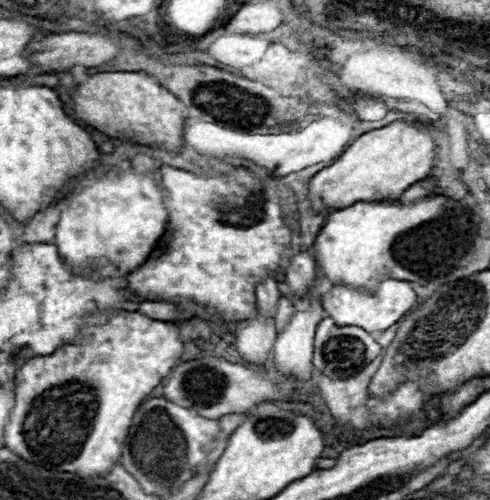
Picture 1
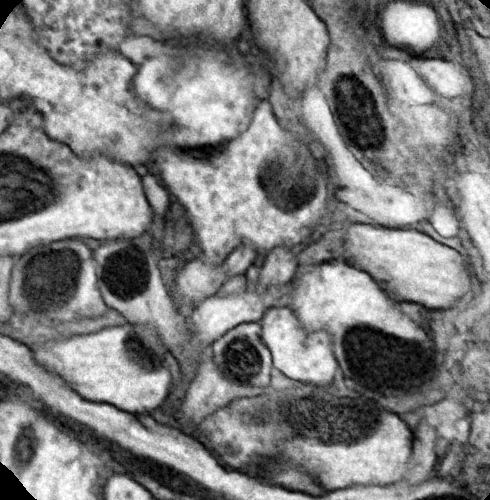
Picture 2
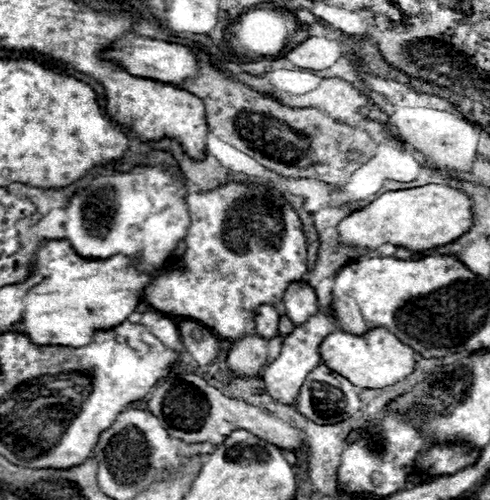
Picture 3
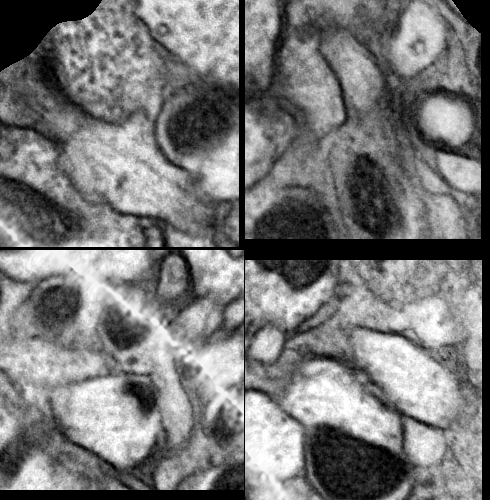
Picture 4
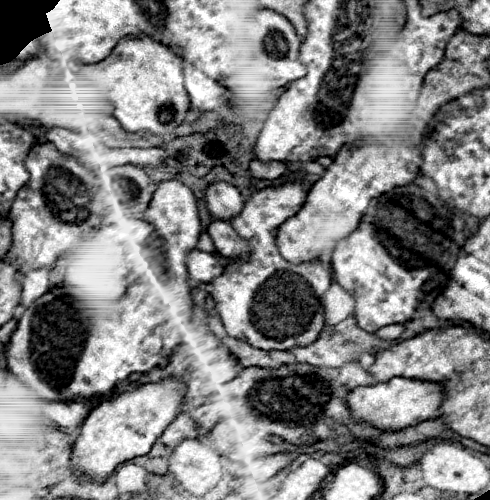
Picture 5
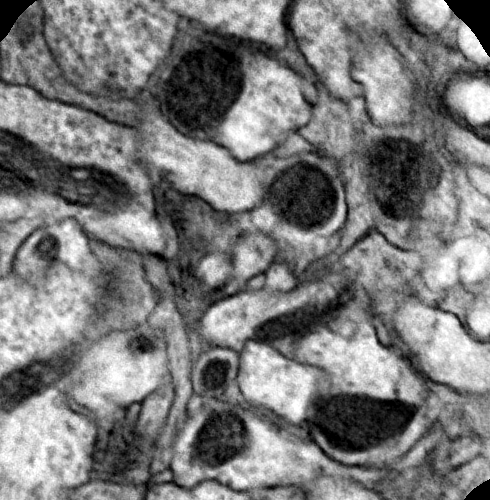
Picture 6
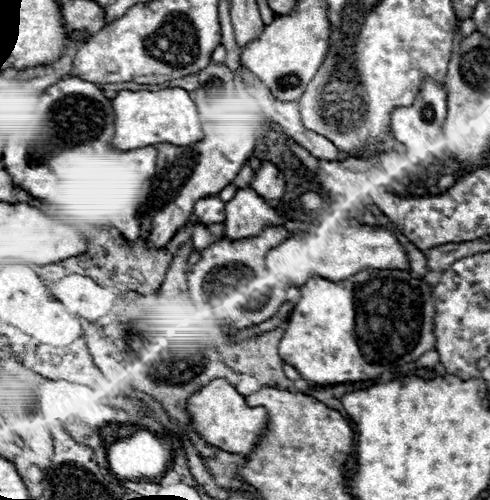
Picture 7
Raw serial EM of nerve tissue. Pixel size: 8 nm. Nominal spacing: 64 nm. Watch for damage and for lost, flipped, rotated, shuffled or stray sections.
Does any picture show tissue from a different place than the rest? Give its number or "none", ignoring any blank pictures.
none

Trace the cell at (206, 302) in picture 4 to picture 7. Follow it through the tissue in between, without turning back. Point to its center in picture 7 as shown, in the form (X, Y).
(268, 182)

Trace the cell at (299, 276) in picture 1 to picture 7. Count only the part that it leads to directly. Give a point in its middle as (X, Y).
(209, 210)

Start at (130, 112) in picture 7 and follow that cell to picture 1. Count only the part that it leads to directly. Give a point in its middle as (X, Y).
(376, 313)

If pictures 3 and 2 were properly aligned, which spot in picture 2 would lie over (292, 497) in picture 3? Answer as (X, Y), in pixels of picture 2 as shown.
(153, 410)

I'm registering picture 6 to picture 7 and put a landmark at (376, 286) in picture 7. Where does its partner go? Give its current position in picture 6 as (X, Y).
(196, 122)

